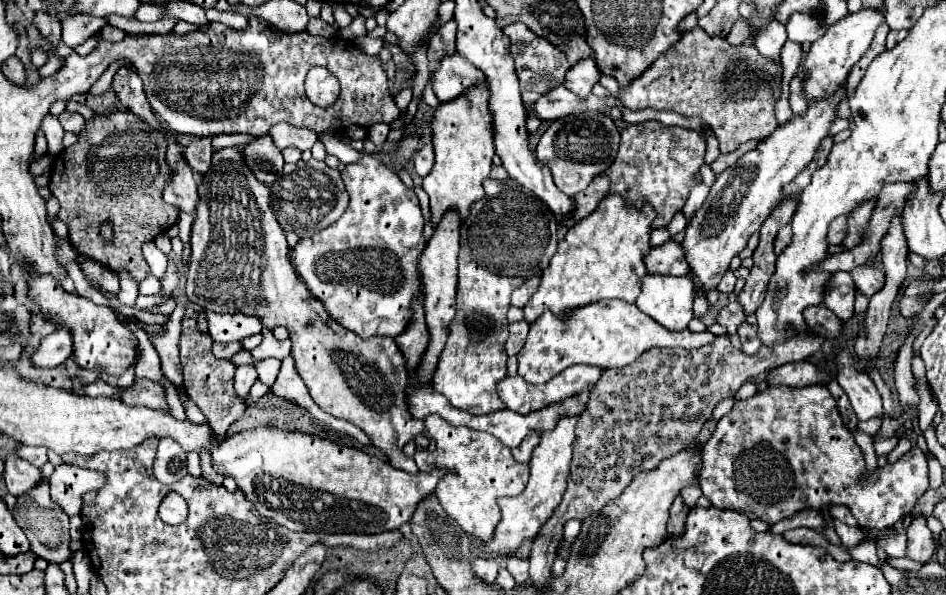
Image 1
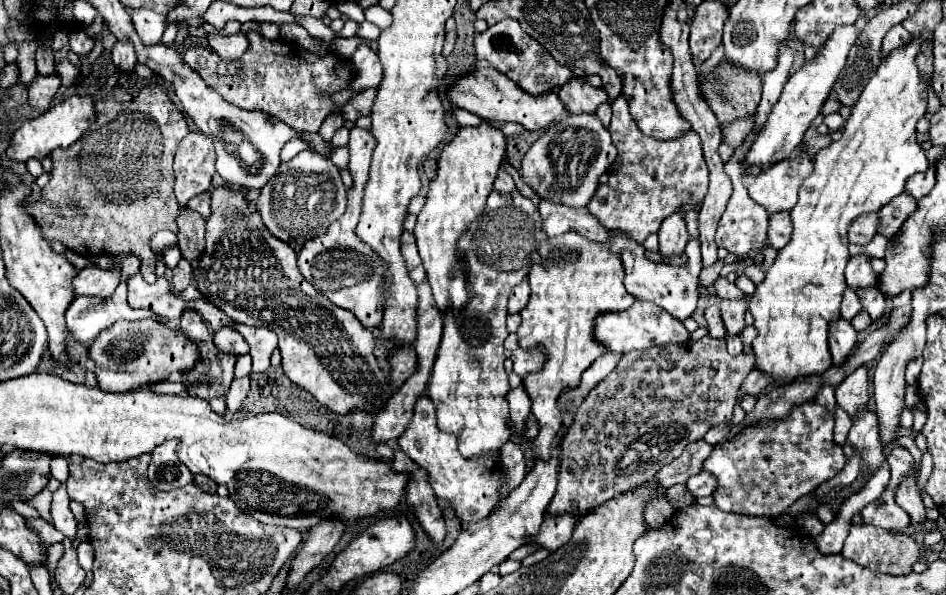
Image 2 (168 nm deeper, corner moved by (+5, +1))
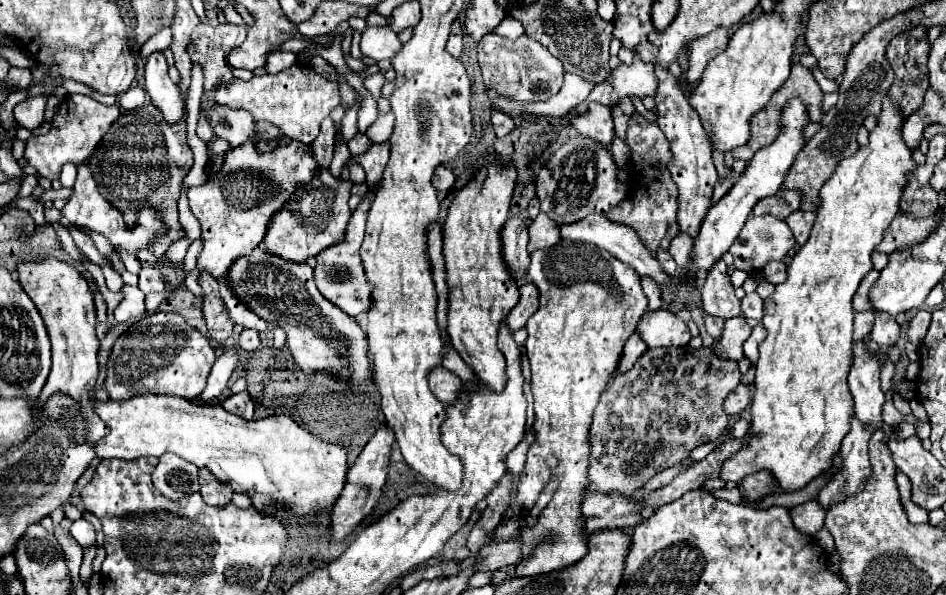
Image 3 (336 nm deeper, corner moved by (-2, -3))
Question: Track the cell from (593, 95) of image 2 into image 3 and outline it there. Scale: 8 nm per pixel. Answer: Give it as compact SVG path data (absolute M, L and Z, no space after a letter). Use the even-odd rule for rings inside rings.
M590 105L590 107L592 109L588 113L576 117L576 121L572 125L580 135L584 135L592 141L598 141L604 147L610 147L612 139L614 139L612 113L604 105Z

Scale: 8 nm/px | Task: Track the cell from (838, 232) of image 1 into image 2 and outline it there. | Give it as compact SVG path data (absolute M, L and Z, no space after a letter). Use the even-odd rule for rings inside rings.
M863 213L853 221L853 225L849 225L847 237L851 243L867 245L875 235L875 227L877 227L877 213Z

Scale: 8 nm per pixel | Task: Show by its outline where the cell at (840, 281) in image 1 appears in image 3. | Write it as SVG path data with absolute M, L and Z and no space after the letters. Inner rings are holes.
M860 311L854 315L854 343L862 341L870 335L874 325L874 313L872 311Z

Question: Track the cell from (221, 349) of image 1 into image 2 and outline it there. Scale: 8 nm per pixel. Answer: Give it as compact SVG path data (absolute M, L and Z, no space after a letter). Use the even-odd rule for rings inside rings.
M229 329L219 331L219 335L213 337L213 343L215 343L215 347L217 347L219 351L231 353L231 355L243 355L249 351L247 341L245 341L235 329L231 329L231 331L229 331Z

